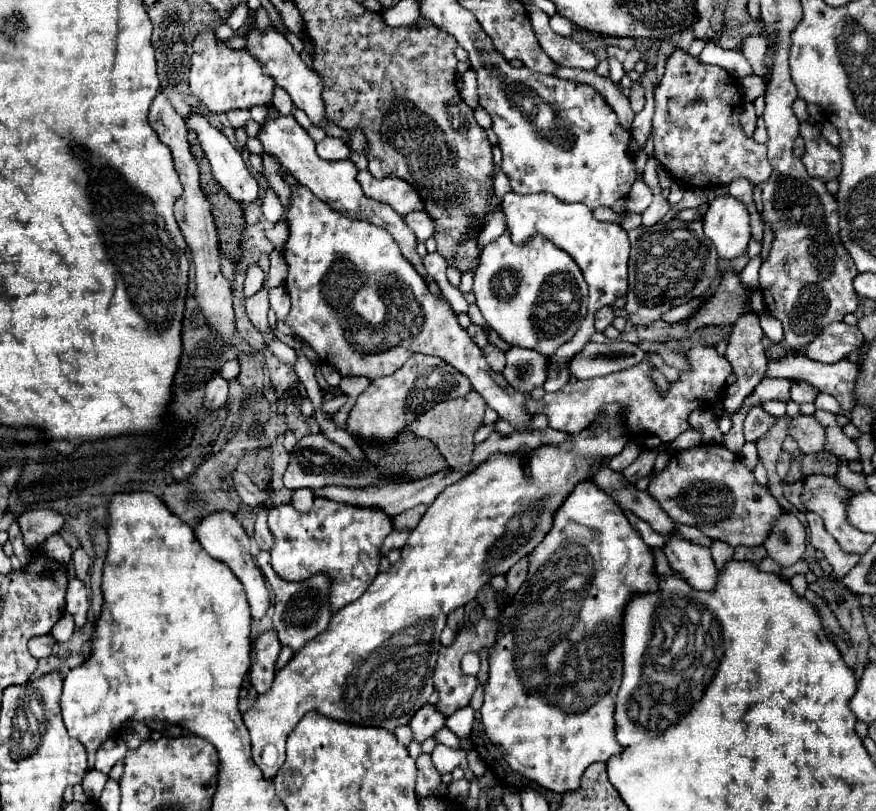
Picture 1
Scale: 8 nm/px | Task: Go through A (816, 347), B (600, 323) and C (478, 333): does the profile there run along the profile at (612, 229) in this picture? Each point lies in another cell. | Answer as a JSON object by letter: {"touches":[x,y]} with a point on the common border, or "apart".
{"A":"apart","B":{"touches":[596,312]},"C":"apart"}

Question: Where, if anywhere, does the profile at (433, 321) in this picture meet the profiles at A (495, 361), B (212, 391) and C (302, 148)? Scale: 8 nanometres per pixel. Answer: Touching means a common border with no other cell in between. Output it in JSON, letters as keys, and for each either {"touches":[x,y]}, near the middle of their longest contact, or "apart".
{"A":{"touches":[489,364]},"B":"apart","C":{"touches":[349,216]}}

